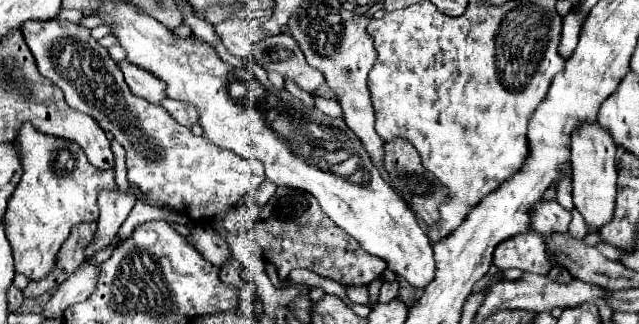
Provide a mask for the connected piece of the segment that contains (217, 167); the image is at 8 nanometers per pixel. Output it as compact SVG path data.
M51 19L45 23L39 23L39 21L25 23L25 27L21 31L23 31L25 43L29 45L33 57L37 61L39 73L63 89L65 101L73 109L91 115L99 123L101 129L111 131L113 137L123 145L123 149L127 151L127 155L125 155L127 157L125 159L127 177L133 185L139 187L139 191L143 191L149 197L151 205L167 205L173 211L185 213L193 221L207 221L207 219L215 217L219 211L225 211L225 209L231 209L231 207L243 203L247 199L247 195L265 181L265 171L263 171L261 163L257 163L255 159L237 157L233 151L211 145L205 137L195 137L189 131L189 127L177 125L175 119L163 111L161 105L149 103L147 99L133 95L129 91L127 83L123 81L123 75L121 75L117 63L109 57L107 49L101 47L91 37L89 29L69 23L69 21Z

